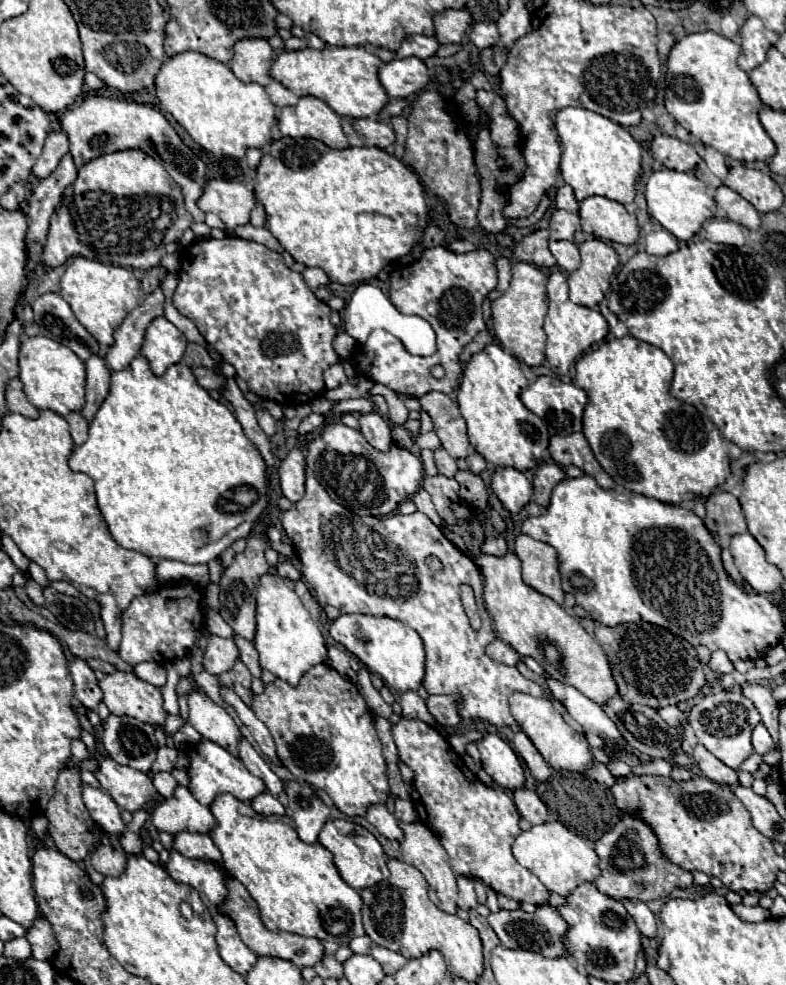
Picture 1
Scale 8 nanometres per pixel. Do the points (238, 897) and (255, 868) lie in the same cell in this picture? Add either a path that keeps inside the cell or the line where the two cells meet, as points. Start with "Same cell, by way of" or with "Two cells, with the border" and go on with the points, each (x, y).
Two cells, with the border (224, 870), (228, 874), (232, 874), (234, 878), (238, 878), (247, 888), (248, 894), (257, 904), (260, 918), (266, 925), (266, 928), (282, 931)

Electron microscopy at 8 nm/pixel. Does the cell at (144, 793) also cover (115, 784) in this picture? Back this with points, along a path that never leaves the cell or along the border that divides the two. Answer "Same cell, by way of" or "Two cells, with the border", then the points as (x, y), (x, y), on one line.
Same cell, by way of (129, 790)

